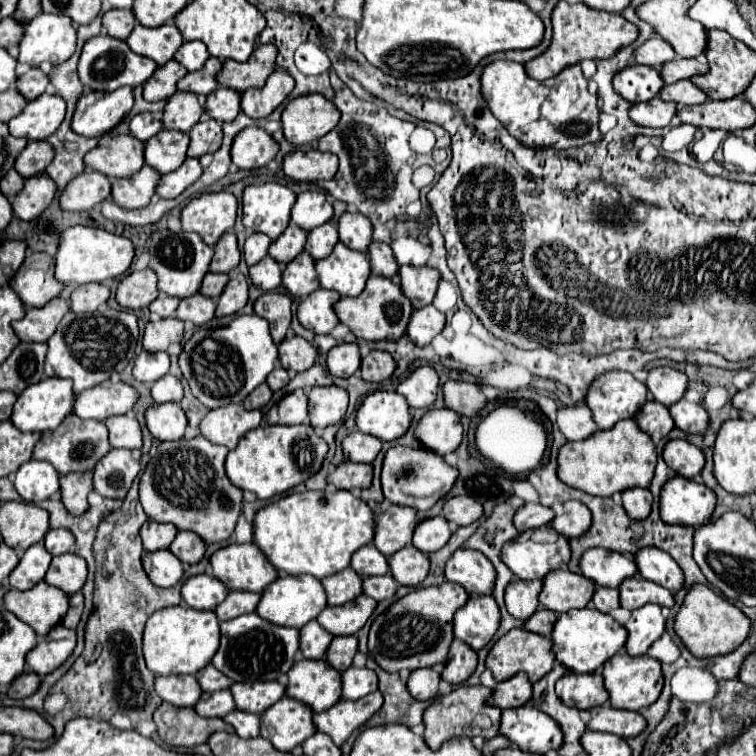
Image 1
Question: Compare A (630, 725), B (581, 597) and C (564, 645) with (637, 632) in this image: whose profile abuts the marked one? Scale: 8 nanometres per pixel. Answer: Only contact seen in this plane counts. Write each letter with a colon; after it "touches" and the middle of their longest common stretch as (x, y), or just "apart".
A: apart
B: apart
C: touches (627, 635)

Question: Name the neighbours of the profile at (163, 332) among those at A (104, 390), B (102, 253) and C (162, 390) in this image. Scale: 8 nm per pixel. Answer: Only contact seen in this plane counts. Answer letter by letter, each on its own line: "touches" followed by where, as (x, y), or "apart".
A: apart
B: apart
C: apart

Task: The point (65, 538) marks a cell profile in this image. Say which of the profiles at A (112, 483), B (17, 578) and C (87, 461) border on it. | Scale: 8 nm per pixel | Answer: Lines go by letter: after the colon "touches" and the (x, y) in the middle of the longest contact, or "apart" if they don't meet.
A: apart
B: touches (47, 549)
C: apart

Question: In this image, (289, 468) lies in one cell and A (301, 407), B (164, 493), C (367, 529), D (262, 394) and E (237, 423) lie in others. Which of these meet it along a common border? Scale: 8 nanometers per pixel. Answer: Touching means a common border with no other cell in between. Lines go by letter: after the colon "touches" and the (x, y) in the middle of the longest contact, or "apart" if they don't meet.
A: touches (286, 424)
B: touches (227, 475)
C: touches (280, 495)
D: apart
E: touches (244, 435)

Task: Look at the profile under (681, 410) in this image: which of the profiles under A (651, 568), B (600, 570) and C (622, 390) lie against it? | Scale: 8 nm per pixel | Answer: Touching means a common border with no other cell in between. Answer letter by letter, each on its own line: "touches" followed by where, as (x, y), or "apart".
A: apart
B: apart
C: apart

